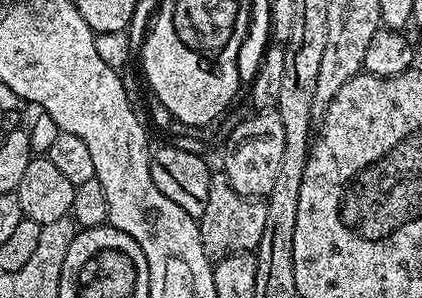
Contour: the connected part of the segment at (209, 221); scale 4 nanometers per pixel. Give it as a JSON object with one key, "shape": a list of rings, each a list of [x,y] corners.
{"shape":[[[224,172],[212,174],[213,182],[207,195],[207,211],[199,219],[203,251],[209,260],[216,263],[236,253],[256,250],[259,239],[263,239],[263,227],[267,223],[265,201],[256,197],[243,197],[231,187]]]}

